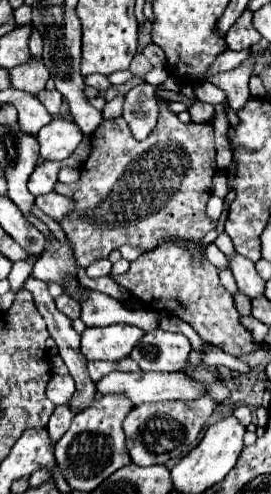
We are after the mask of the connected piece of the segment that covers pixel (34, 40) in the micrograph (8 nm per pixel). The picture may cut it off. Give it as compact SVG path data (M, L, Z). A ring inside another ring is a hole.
M31 25L31 35L29 35L29 49L31 49L31 55L33 55L33 57L39 57L41 51L43 51L41 35L37 33L37 29L33 29L33 25Z

